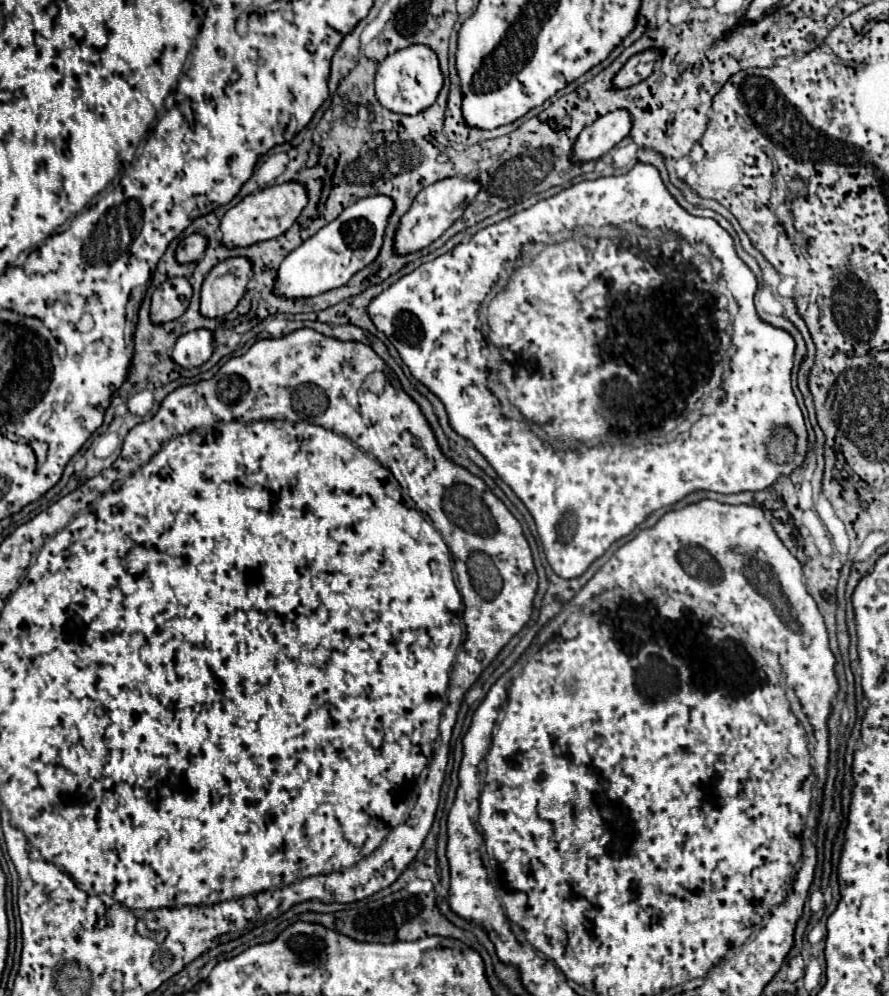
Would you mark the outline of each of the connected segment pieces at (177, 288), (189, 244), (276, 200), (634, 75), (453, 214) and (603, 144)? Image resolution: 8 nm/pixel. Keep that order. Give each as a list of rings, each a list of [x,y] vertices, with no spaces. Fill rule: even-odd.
[[[185,278],[165,280],[151,296],[149,318],[153,324],[177,320],[191,300],[191,284]]]
[[[191,234],[187,238],[183,238],[175,250],[175,260],[179,264],[189,264],[189,262],[197,262],[205,252],[205,236],[201,234]]]
[[[293,182],[269,186],[257,194],[249,194],[237,206],[229,208],[225,212],[225,216],[221,218],[221,226],[219,226],[221,244],[227,248],[245,248],[245,246],[251,246],[257,242],[277,238],[293,226],[293,222],[297,220],[297,216],[305,208],[305,204],[307,204],[305,188],[301,188],[301,184],[293,184]]]
[[[645,50],[645,52],[631,56],[625,62],[625,66],[613,76],[613,82],[611,82],[613,88],[623,90],[623,88],[635,86],[641,80],[645,80],[653,72],[653,62],[657,60],[657,56],[659,56],[657,50]]]
[[[445,178],[437,184],[423,188],[417,198],[413,200],[411,208],[401,216],[395,236],[393,236],[393,252],[397,256],[407,256],[427,248],[435,242],[457,218],[461,218],[465,206],[477,196],[479,184],[475,180],[461,180],[461,178]]]
[[[617,110],[601,116],[591,126],[587,126],[573,144],[571,162],[583,164],[589,160],[597,160],[607,154],[615,144],[619,144],[631,130],[629,112]]]

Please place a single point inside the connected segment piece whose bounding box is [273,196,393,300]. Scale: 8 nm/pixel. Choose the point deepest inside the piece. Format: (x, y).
(327, 260)

